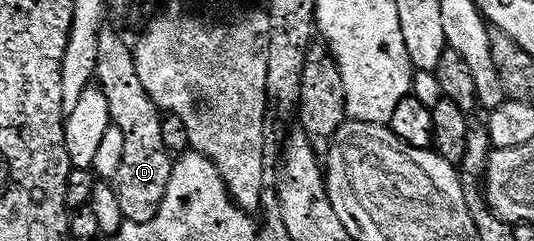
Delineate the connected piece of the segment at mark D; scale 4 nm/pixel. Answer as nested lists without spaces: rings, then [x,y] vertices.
[[[104,25],[98,41],[98,55],[95,78],[108,100],[111,121],[121,128],[125,135],[125,157],[121,159],[121,168],[117,168],[117,176],[113,180],[113,189],[117,196],[117,204],[121,204],[124,219],[129,222],[148,222],[161,208],[165,200],[165,192],[169,188],[173,155],[165,148],[165,140],[161,136],[163,114],[157,104],[145,92],[141,84],[141,76],[137,76],[135,51],[111,27]]]

